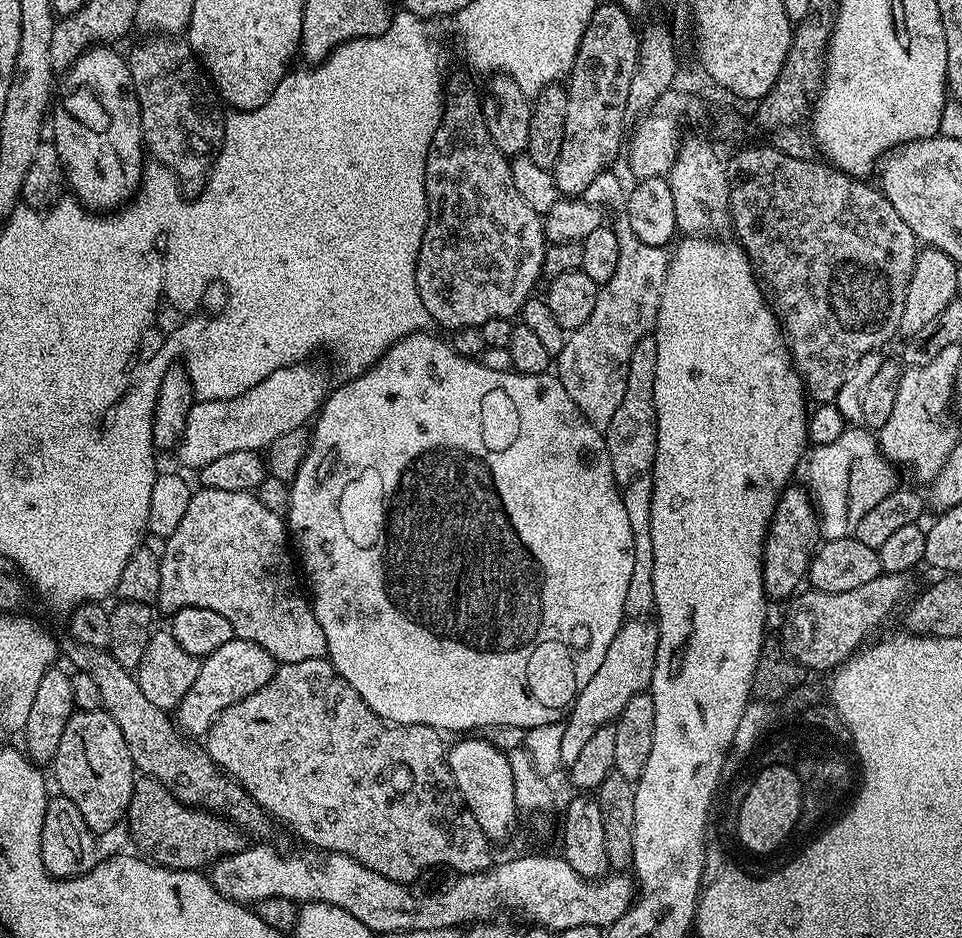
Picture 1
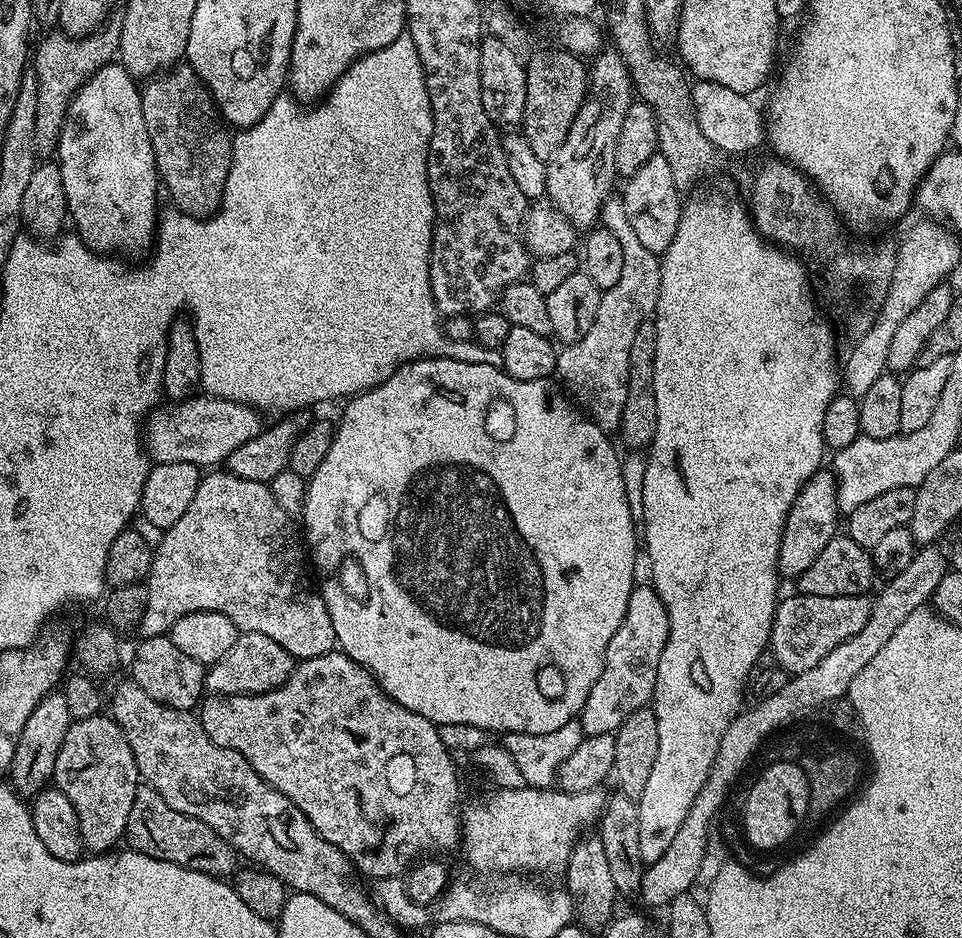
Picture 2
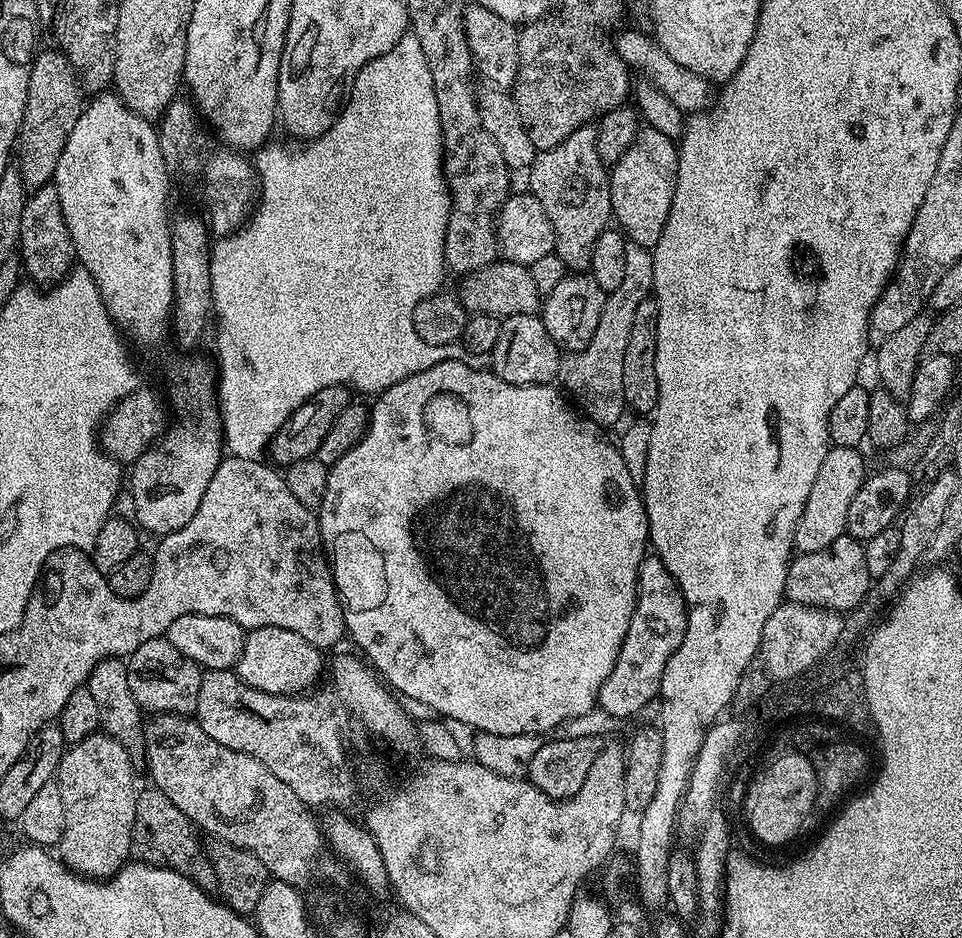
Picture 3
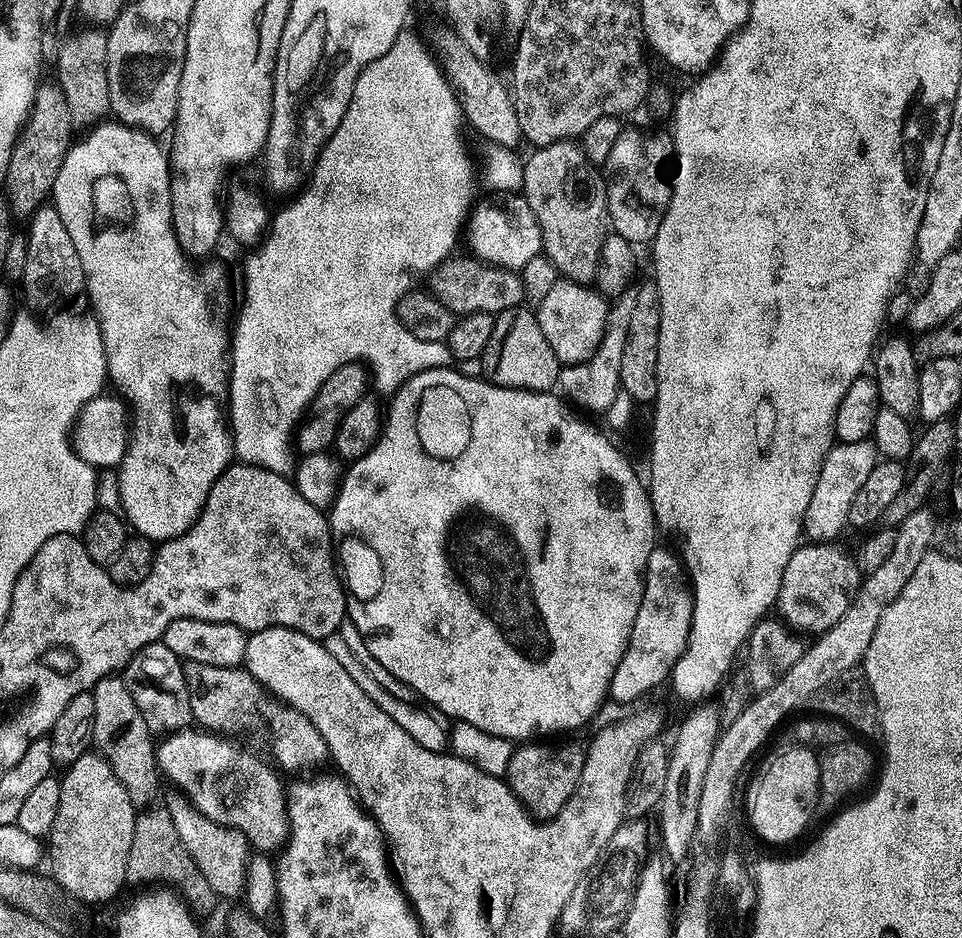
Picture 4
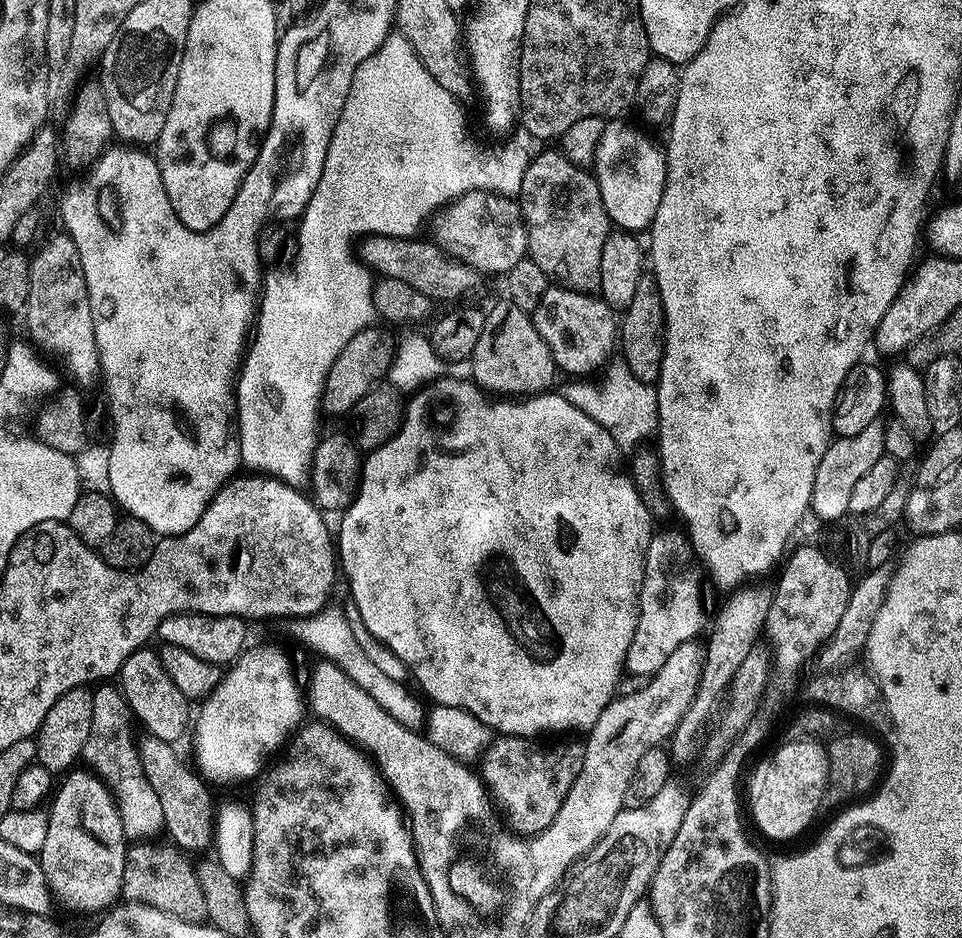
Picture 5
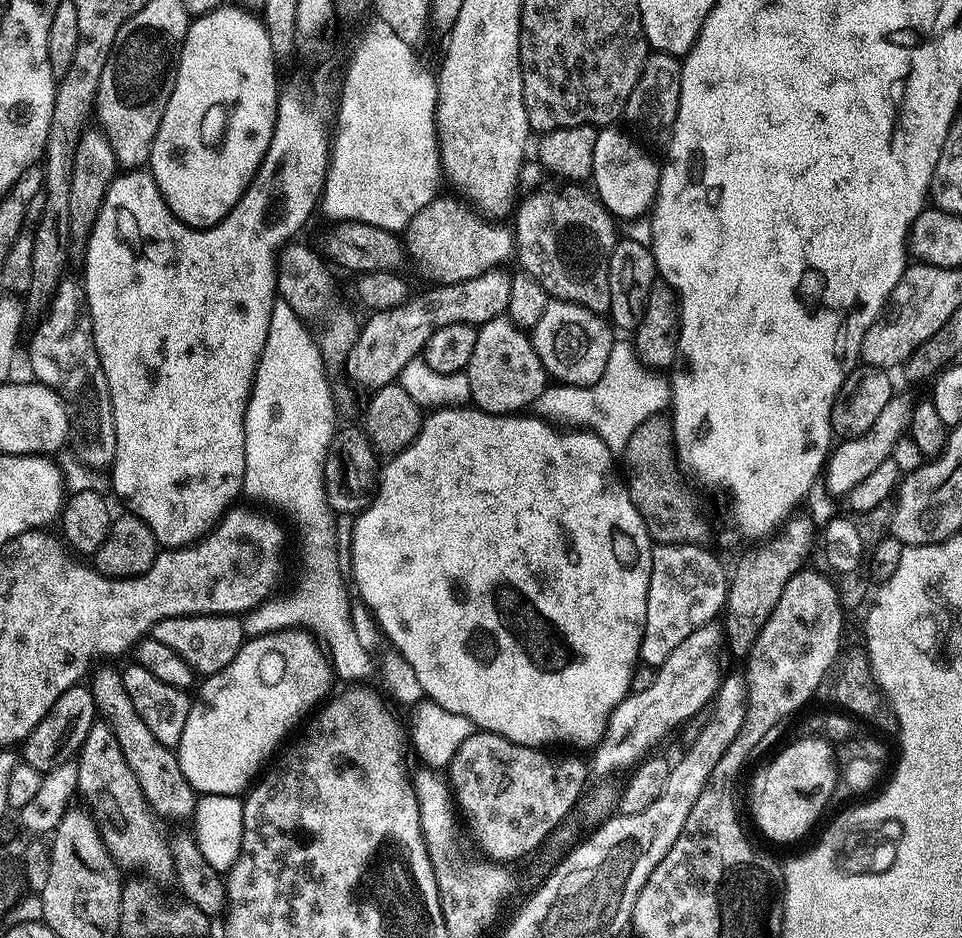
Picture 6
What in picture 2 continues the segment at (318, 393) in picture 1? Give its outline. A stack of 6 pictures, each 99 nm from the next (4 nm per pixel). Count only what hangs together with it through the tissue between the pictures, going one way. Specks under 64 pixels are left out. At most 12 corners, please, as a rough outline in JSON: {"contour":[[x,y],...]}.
{"contour":[[196,394],[149,412],[156,464],[220,466],[262,431],[246,404]]}

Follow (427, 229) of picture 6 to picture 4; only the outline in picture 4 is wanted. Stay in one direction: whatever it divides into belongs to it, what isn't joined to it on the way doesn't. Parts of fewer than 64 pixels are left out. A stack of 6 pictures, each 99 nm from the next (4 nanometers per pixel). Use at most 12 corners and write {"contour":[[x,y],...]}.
{"contour":[[523,194],[477,199],[471,255],[522,269],[544,247]]}

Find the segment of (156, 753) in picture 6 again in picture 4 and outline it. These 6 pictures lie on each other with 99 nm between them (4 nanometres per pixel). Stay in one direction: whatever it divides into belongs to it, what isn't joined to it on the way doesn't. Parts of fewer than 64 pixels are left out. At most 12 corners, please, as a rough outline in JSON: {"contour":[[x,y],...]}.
{"contour":[[179,790],[166,807],[217,897],[239,897],[248,839]]}

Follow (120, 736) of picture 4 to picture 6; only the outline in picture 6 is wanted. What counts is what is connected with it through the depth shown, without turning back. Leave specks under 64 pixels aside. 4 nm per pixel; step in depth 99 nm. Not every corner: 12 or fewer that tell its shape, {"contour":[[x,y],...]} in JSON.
{"contour":[[93,724],[78,796],[121,869],[173,875],[169,841],[114,738]]}

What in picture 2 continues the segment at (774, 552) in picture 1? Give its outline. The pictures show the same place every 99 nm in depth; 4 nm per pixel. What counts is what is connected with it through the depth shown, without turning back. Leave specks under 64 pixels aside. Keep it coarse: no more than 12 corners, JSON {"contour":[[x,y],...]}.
{"contour":[[815,472],[784,523],[779,575],[799,578],[838,535],[835,475]]}

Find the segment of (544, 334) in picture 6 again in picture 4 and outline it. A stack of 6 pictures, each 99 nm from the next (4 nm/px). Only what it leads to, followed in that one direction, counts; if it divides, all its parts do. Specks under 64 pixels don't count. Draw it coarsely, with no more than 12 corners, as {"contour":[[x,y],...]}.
{"contour":[[557,279],[535,305],[561,365],[586,362],[606,330],[609,301]]}

